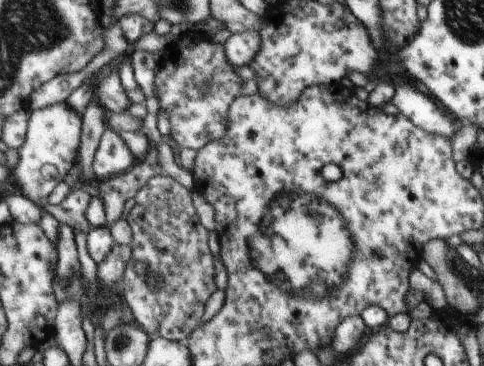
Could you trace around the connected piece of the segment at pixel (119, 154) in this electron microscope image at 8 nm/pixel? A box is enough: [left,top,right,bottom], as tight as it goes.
[95,129,137,181]

